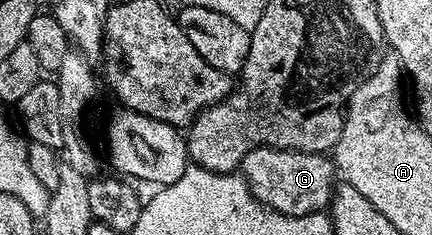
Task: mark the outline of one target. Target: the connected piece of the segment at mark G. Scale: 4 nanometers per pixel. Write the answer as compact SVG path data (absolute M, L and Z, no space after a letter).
M263 145L246 155L242 176L247 181L256 200L287 217L301 217L307 213L318 213L331 206L334 196L332 176L338 170L331 156L323 153L300 153L297 150L274 149Z

